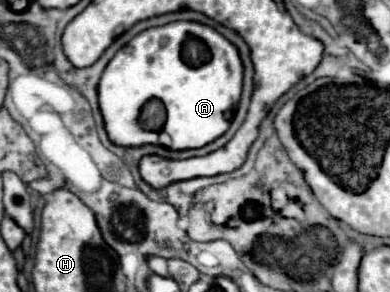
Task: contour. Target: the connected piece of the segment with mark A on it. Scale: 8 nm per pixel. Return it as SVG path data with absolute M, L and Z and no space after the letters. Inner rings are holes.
M170 22L166 26L148 28L140 32L116 52L116 56L108 62L98 82L98 104L100 104L100 114L104 118L104 128L108 132L110 142L124 148L138 148L146 144L156 144L158 140L154 132L142 130L138 126L138 110L150 98L162 98L166 106L164 132L171 138L171 144L167 148L190 150L190 148L202 148L210 144L212 140L220 138L228 130L234 118L234 106L240 100L240 92L242 92L242 62L240 62L238 50L210 26L204 26L198 22ZM192 44L194 44L194 66L190 64L190 58L188 58Z

